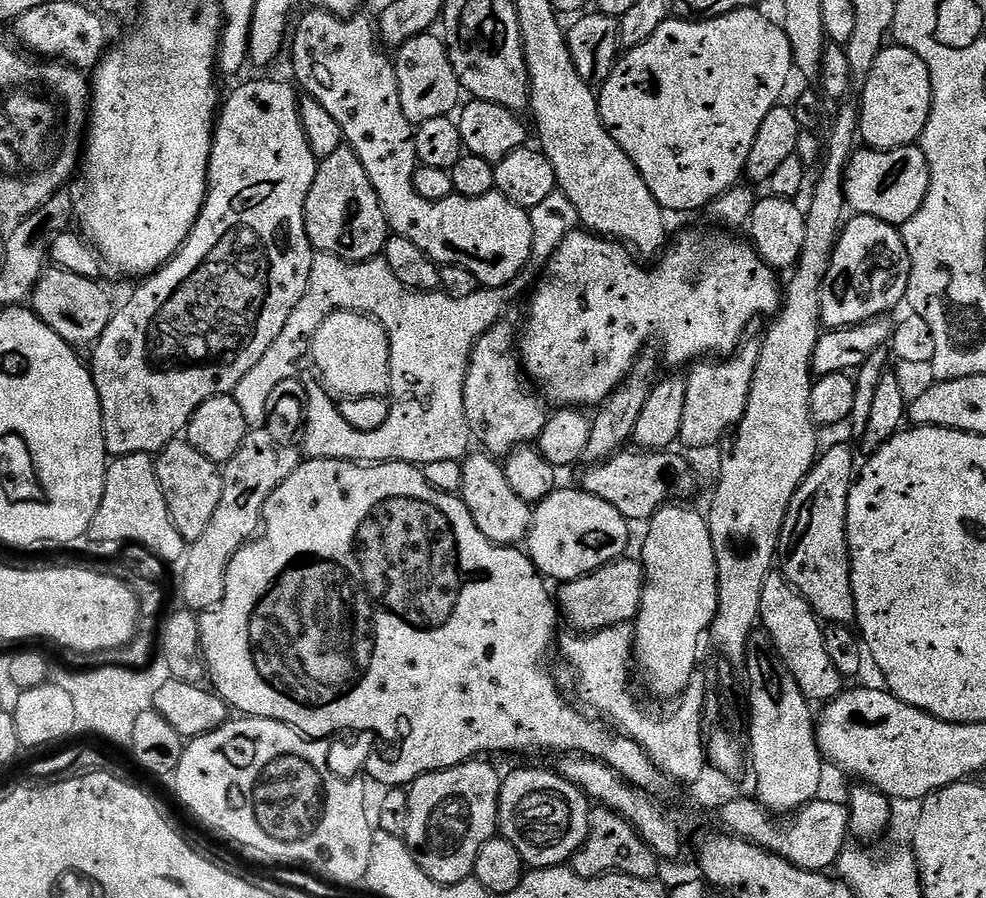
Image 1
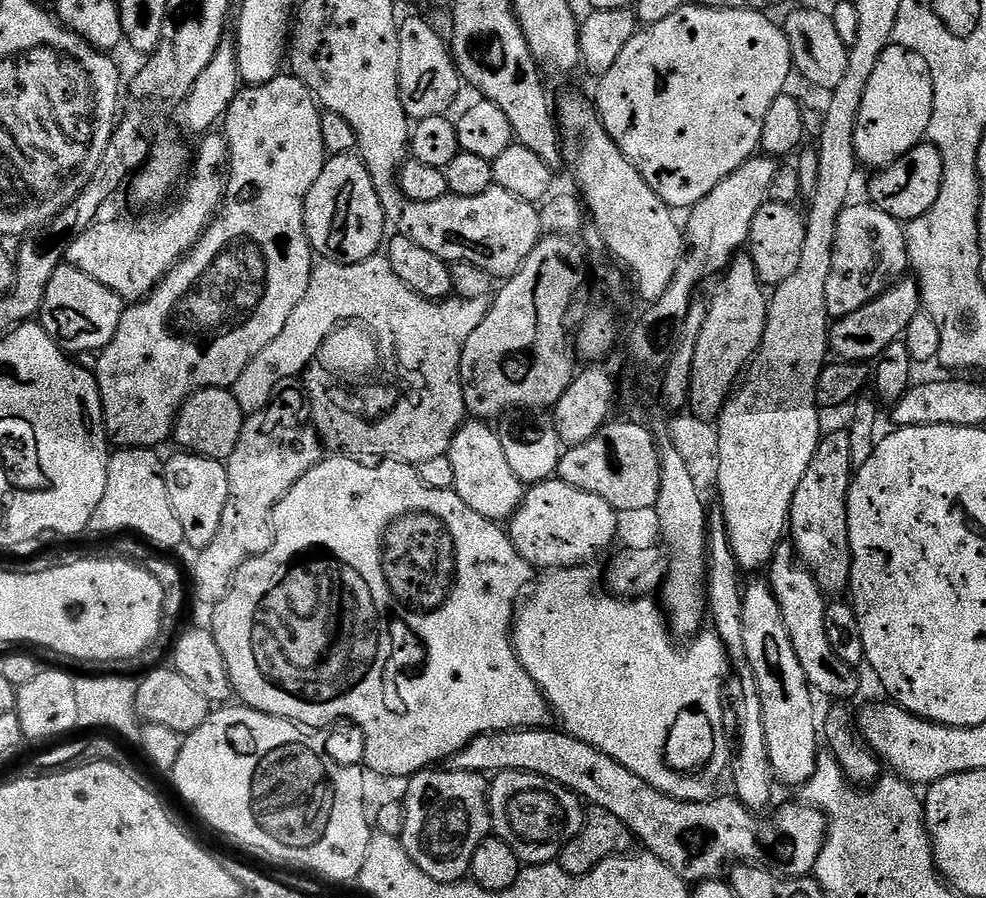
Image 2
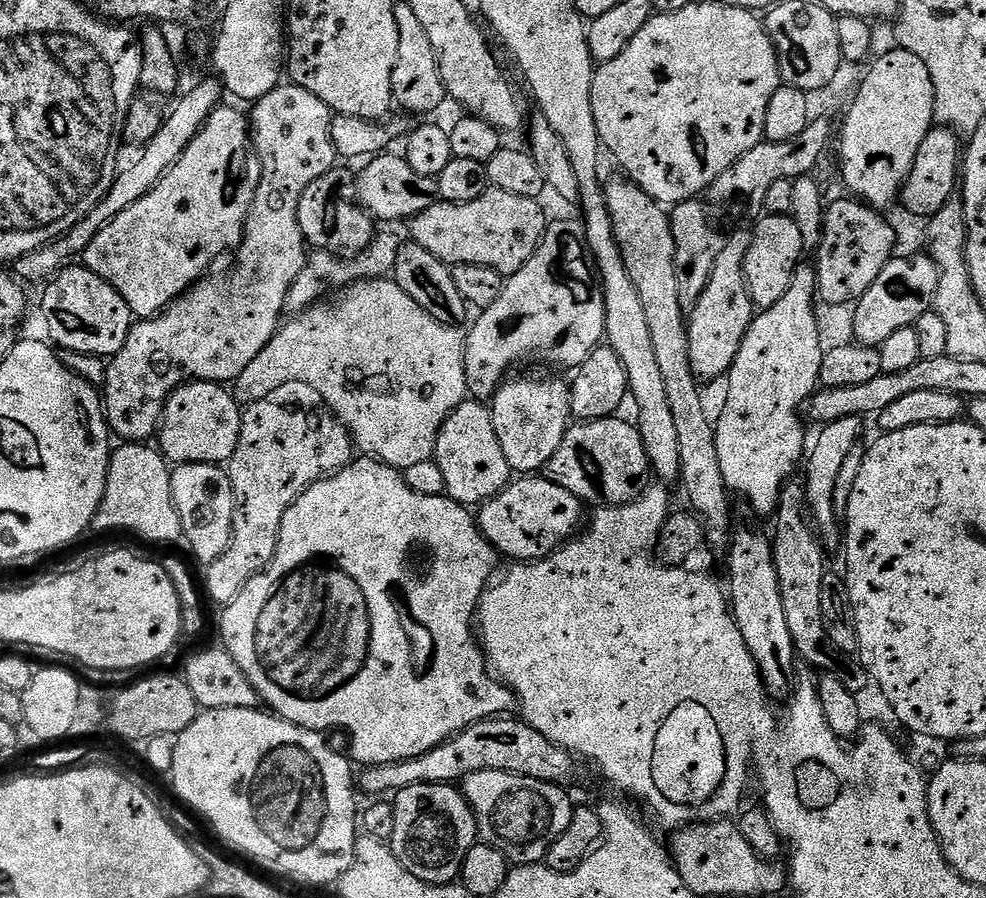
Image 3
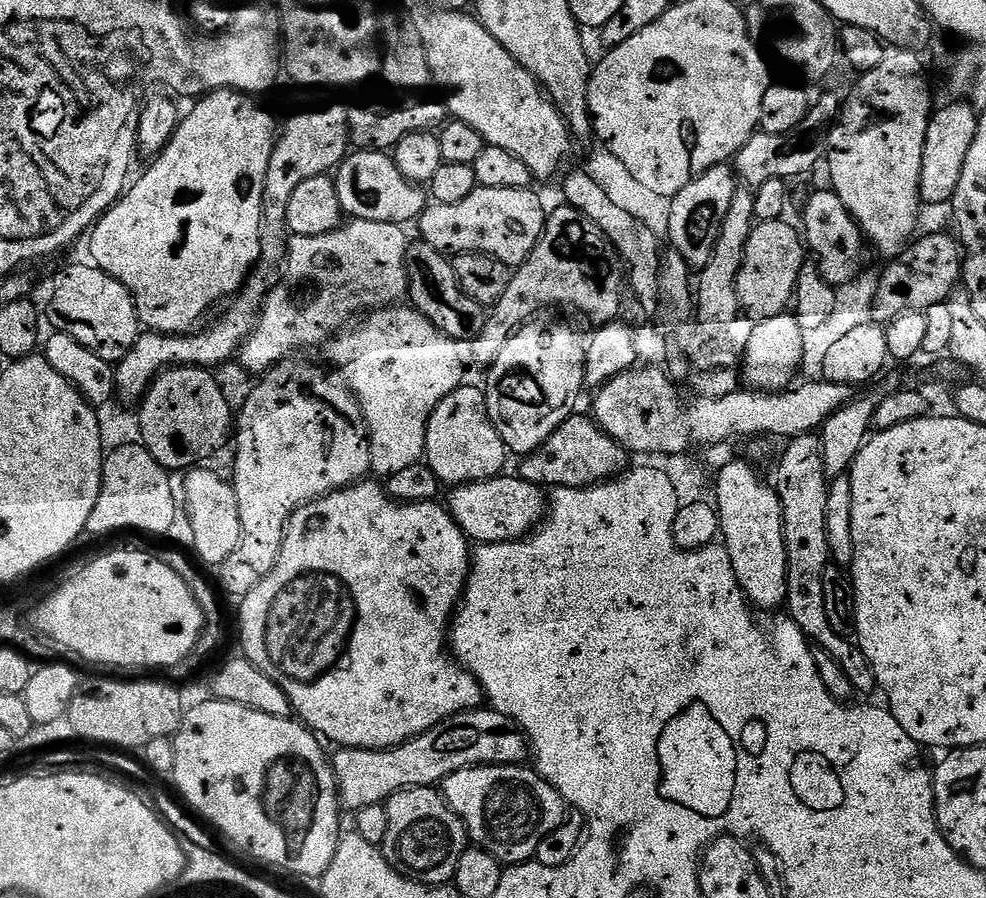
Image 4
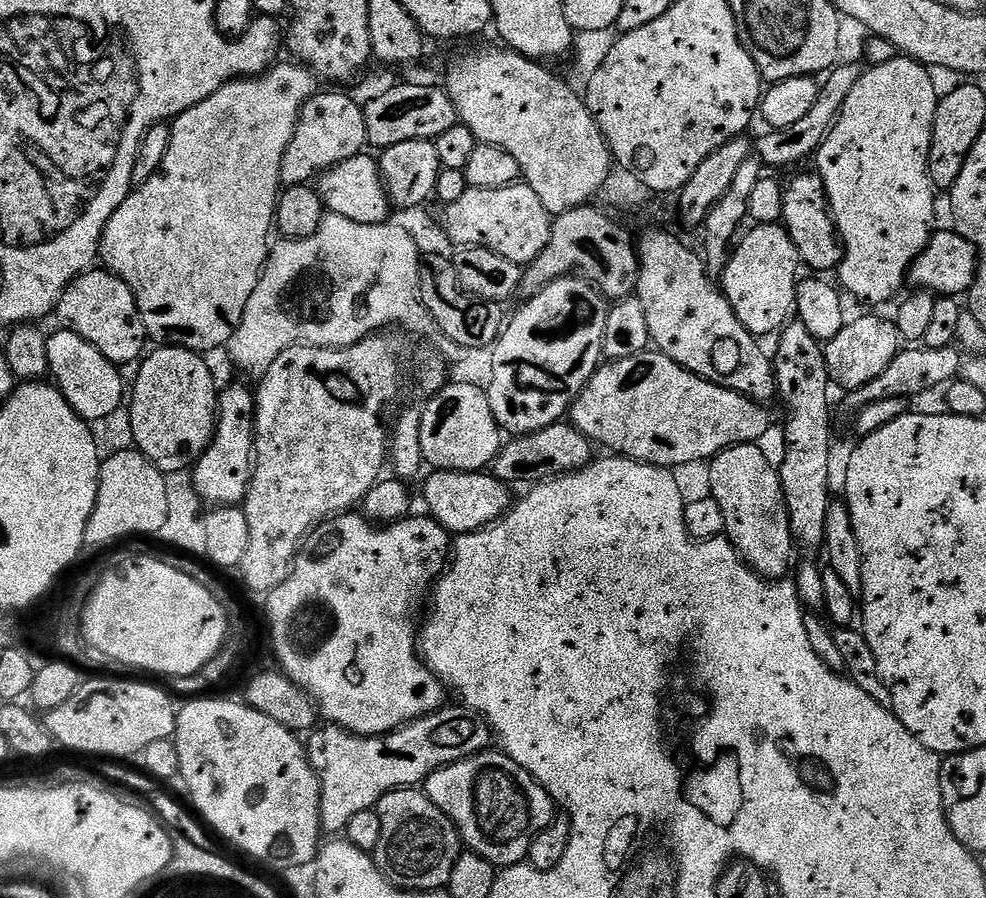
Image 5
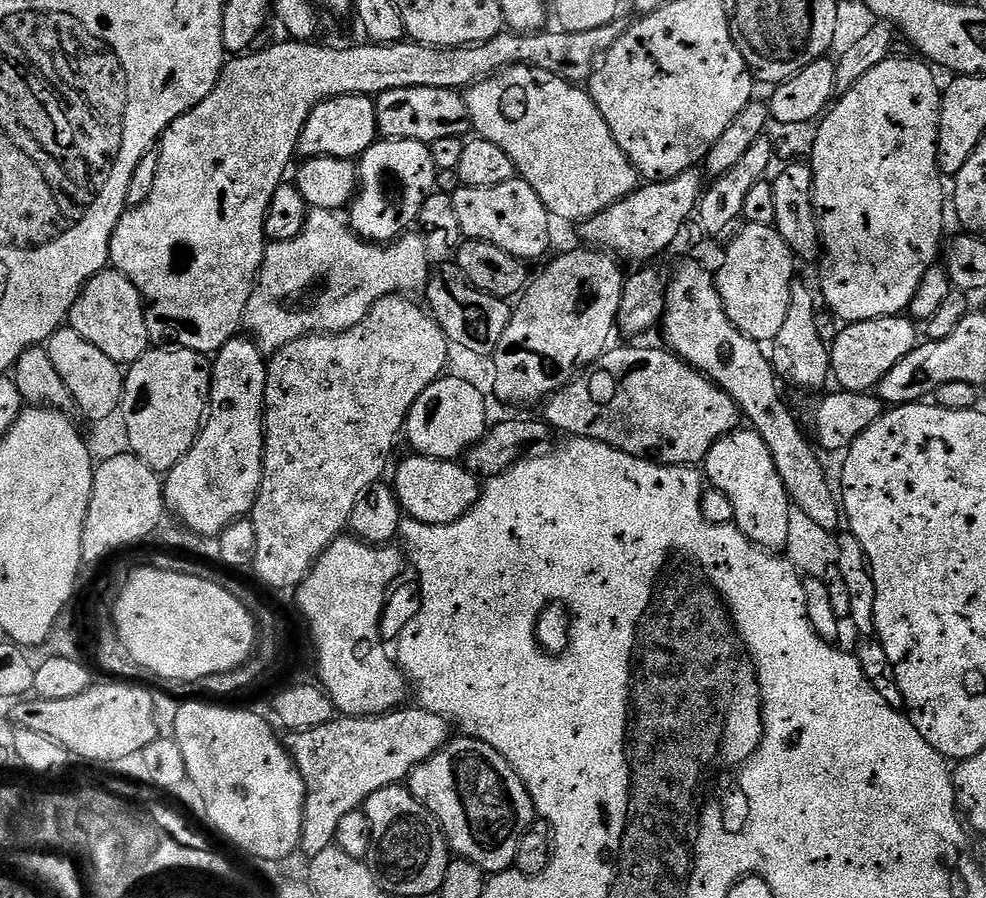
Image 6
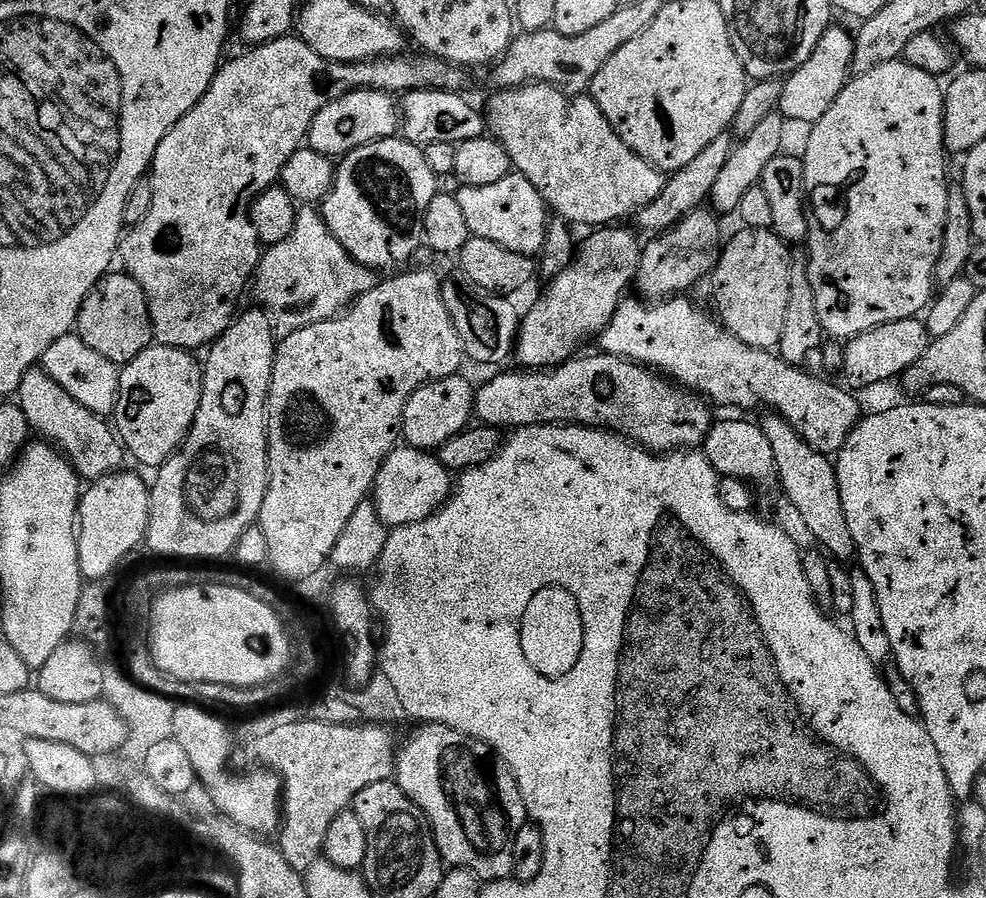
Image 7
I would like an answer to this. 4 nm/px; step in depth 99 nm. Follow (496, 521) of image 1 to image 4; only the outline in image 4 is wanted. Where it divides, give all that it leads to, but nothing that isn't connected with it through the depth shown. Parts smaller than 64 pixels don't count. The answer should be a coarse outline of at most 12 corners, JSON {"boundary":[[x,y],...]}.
{"boundary":[[484,388],[453,390],[424,455],[444,486],[492,480],[510,456]]}

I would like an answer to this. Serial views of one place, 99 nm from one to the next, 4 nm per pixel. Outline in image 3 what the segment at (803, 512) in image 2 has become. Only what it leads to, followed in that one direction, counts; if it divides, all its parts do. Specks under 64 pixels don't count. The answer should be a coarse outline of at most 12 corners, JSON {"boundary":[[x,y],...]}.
{"boundary":[[865,421],[819,429],[803,469],[804,496],[819,535],[837,539],[834,485]]}

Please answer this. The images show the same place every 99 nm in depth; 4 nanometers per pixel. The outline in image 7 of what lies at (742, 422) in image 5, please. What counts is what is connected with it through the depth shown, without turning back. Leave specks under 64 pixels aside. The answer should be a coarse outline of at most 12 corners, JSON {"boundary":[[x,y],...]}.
{"boundary":[[633,360],[500,370],[475,419],[580,424],[657,454],[696,450],[709,401]]}

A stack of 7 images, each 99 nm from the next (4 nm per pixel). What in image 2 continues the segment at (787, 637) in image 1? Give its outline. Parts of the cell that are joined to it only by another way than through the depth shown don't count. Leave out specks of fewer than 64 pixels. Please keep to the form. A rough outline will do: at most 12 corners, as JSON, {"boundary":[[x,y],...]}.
{"boundary":[[782,542],[766,579],[813,693],[860,688],[826,638],[826,593]]}

